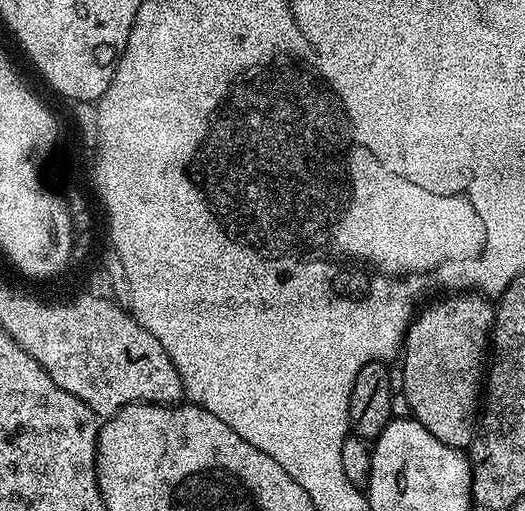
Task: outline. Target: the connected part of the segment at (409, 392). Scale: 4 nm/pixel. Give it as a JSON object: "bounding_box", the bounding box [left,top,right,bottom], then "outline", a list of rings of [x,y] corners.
{"bounding_box":[401,293,496,448],"outline":[[[455,293],[451,299],[431,303],[412,318],[403,341],[403,387],[401,394],[407,399],[411,415],[437,441],[450,447],[470,448],[475,440],[477,416],[481,411],[481,384],[485,379],[485,354],[489,349],[489,336],[495,325],[496,308],[490,298],[478,293]]]}

